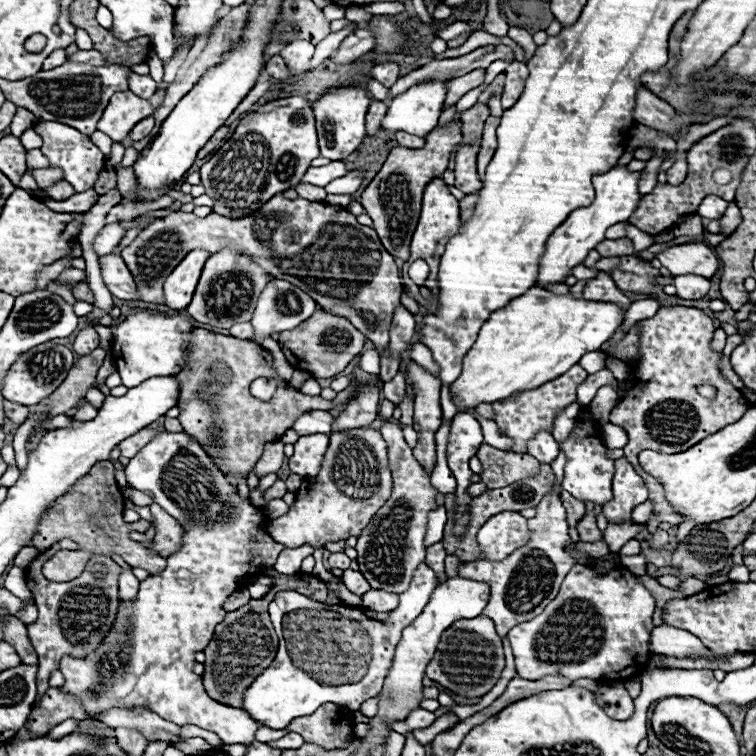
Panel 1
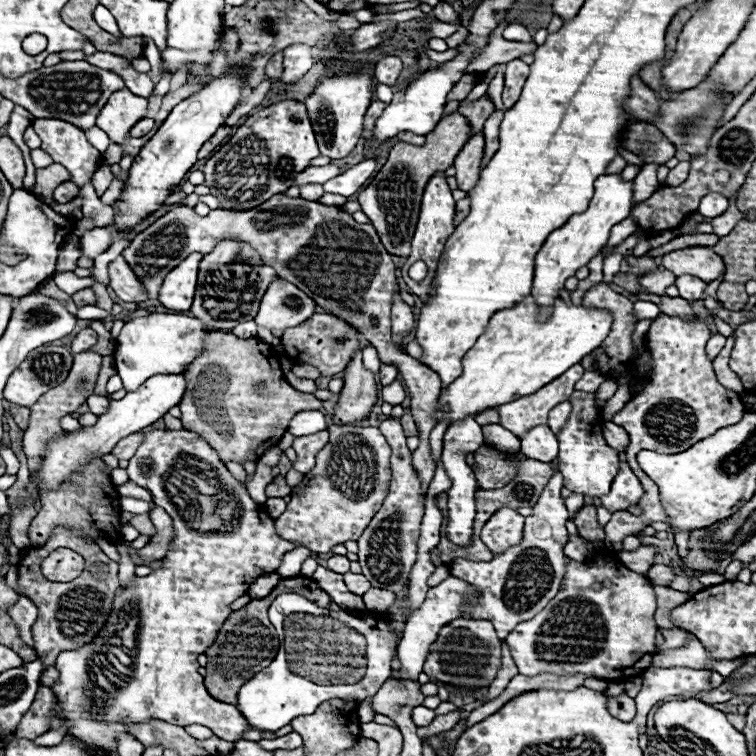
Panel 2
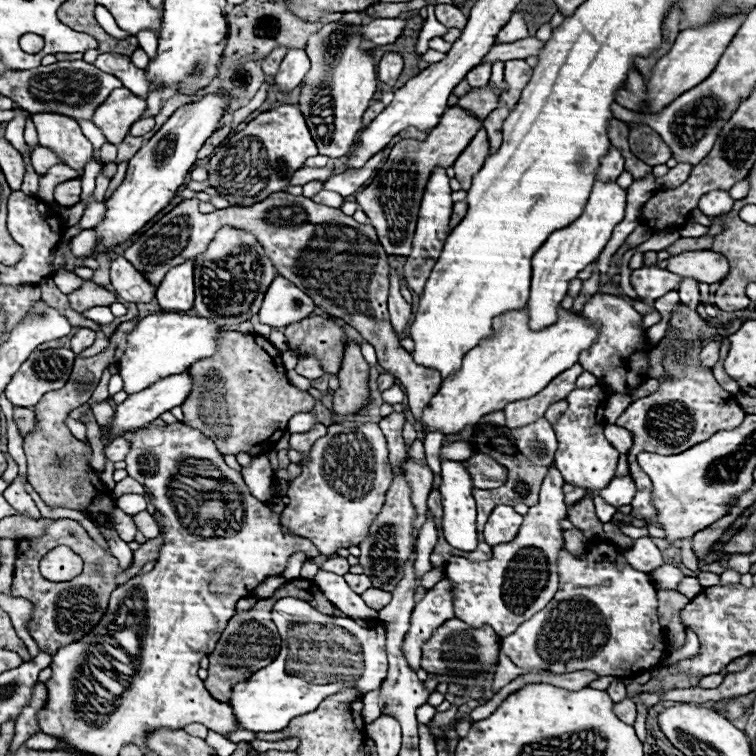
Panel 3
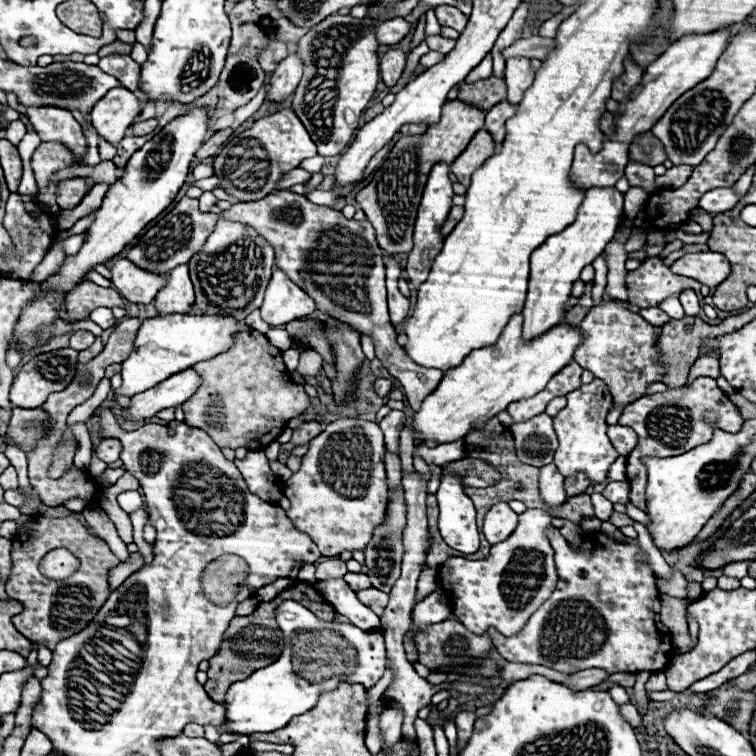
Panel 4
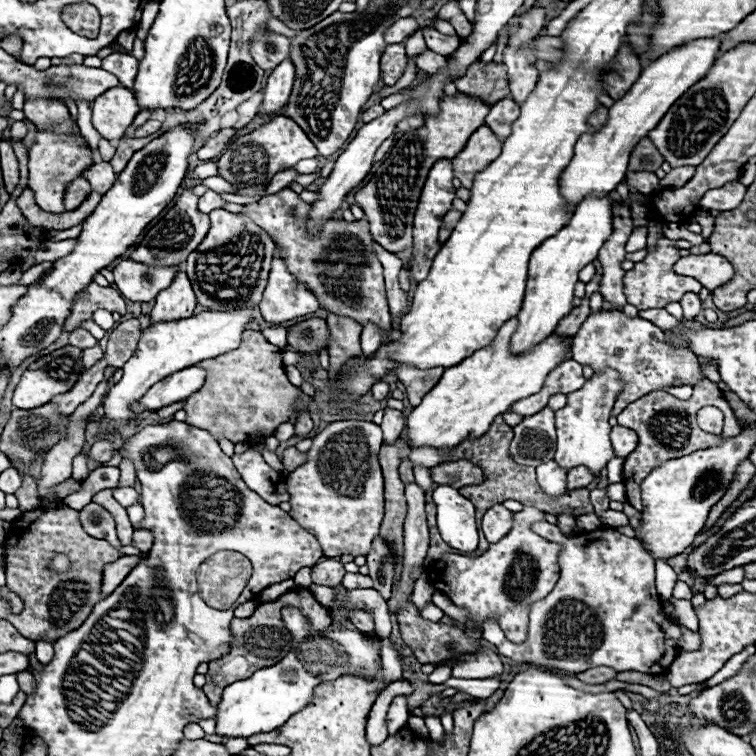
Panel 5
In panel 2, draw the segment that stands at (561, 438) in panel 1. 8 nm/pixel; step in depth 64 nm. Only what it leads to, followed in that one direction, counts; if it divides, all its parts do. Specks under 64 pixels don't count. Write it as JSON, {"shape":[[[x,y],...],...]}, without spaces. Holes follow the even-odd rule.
{"shape":[[[562,402],[562,404],[558,404],[556,408],[552,408],[552,410],[550,410],[548,426],[552,428],[552,432],[554,432],[554,434],[560,434],[560,432],[562,432],[564,424],[566,424],[566,422],[568,422],[568,418],[570,418],[570,412],[572,412],[570,402]]]}

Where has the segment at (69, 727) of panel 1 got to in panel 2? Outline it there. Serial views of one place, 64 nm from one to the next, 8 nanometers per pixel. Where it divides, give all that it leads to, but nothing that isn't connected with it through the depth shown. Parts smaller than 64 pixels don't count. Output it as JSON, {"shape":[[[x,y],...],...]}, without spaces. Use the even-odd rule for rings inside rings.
{"shape":[[[62,724],[58,730],[46,732],[46,734],[42,734],[40,738],[36,738],[34,742],[40,744],[40,746],[56,746],[56,744],[60,744],[60,742],[66,738],[66,730],[68,730],[68,728]]]}

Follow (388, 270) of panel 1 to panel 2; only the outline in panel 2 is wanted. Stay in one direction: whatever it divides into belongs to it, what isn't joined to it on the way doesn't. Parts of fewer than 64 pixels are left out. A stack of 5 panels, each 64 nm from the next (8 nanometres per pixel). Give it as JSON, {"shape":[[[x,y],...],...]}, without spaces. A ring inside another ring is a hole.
{"shape":[[[272,196],[260,208],[246,212],[210,210],[208,216],[198,216],[192,208],[178,206],[158,218],[152,226],[140,232],[122,252],[136,278],[146,288],[148,298],[160,296],[164,276],[192,252],[212,252],[220,240],[240,240],[250,244],[264,264],[272,266],[278,278],[296,284],[320,308],[346,320],[378,350],[384,364],[394,364],[410,392],[410,408],[418,426],[420,446],[412,452],[414,468],[426,490],[434,476],[434,460],[430,454],[430,432],[436,426],[436,402],[440,396],[440,378],[434,370],[404,354],[390,338],[390,306],[396,294],[396,266],[384,250],[376,230],[370,224],[358,224],[348,212],[336,206],[324,206],[304,198]],[[272,212],[272,218],[270,218]],[[272,222],[272,226],[270,226]]]}

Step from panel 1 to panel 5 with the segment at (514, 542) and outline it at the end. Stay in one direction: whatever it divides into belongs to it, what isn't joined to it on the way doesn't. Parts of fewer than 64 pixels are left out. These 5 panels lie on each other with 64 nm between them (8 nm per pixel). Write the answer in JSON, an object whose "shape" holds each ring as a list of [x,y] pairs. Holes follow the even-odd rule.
{"shape":[[[502,503],[495,504],[486,511],[482,524],[484,524],[484,536],[490,544],[496,540],[502,540],[510,532],[512,516],[514,516],[514,512],[506,509]]]}

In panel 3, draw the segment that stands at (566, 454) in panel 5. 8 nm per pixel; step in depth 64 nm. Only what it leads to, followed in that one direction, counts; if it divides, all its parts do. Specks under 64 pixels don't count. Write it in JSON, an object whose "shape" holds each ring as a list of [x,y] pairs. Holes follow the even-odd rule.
{"shape":[[[596,384],[594,388],[576,388],[568,394],[568,410],[554,426],[558,436],[558,450],[554,466],[562,472],[564,482],[596,492],[604,490],[608,482],[614,478],[618,456],[620,452],[610,446],[610,442],[604,438],[604,404],[608,396],[602,392],[602,386]]]}

